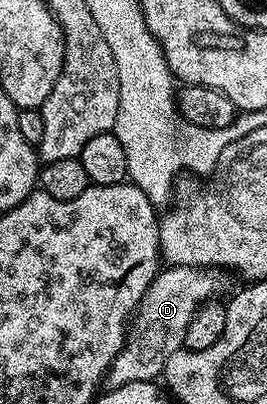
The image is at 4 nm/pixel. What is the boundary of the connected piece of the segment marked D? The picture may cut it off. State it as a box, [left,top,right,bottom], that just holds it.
[107,266,220,388]

